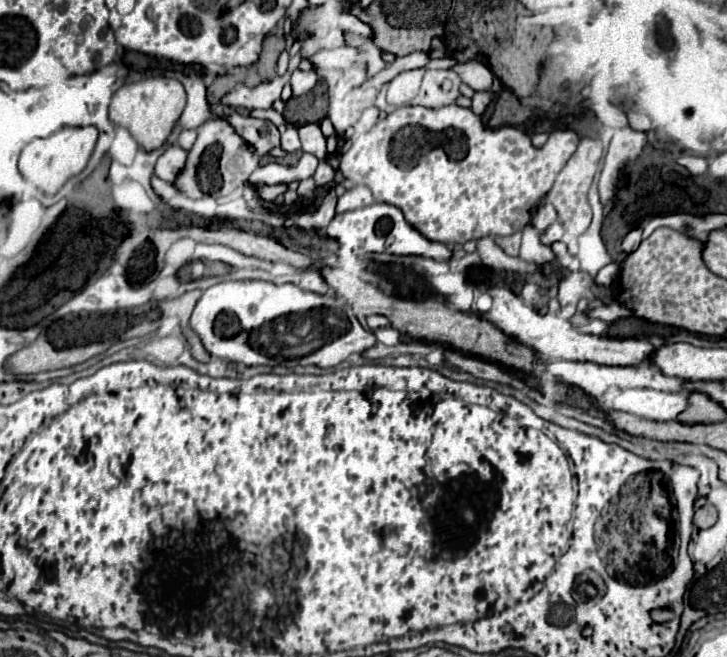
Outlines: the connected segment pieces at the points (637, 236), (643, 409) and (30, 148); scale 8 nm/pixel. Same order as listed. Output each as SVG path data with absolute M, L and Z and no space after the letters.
M635 228L635 230L631 230L627 236L625 236L625 240L623 240L623 252L625 254L631 254L633 250L637 250L637 242L641 242L641 230L639 228Z
M647 388L623 390L613 400L615 410L657 422L675 420L675 416L683 412L683 406L687 406L687 398L683 398L683 392L661 392Z
M91 126L67 128L61 130L59 134L53 134L51 138L33 140L21 152L19 170L27 182L41 188L45 194L55 194L71 176L77 176L87 166L95 142L97 142L97 134L95 130L91 130Z

